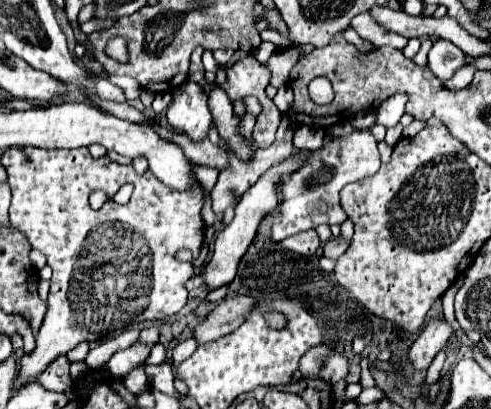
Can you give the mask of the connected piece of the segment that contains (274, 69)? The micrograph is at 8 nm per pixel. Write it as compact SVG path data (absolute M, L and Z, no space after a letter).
M299 47L299 49L289 49L289 51L283 51L283 53L279 53L279 55L273 55L267 63L265 63L265 67L269 69L269 73L271 73L271 85L273 87L281 87L281 85L285 85L287 83L287 79L289 79L289 71L291 71L291 67L295 65L295 61L297 61L297 57L299 57L299 51L311 51L313 47Z

